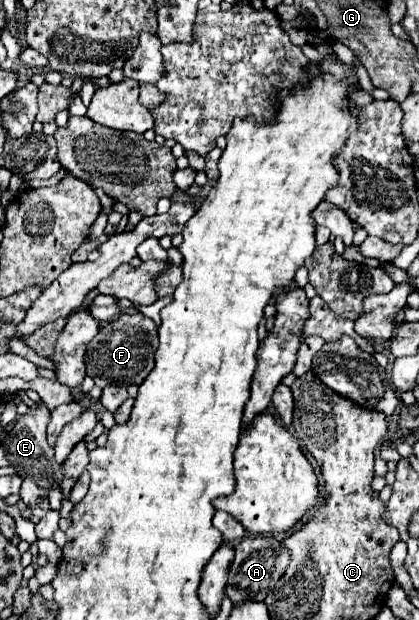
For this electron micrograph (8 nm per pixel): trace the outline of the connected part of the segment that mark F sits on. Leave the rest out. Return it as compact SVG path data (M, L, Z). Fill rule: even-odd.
M120 315L112 319L108 325L104 325L98 335L90 341L90 347L86 351L86 373L94 379L98 387L106 385L140 385L148 373L154 367L154 353L158 347L158 325L142 315ZM116 323L132 323L132 329L116 327Z

